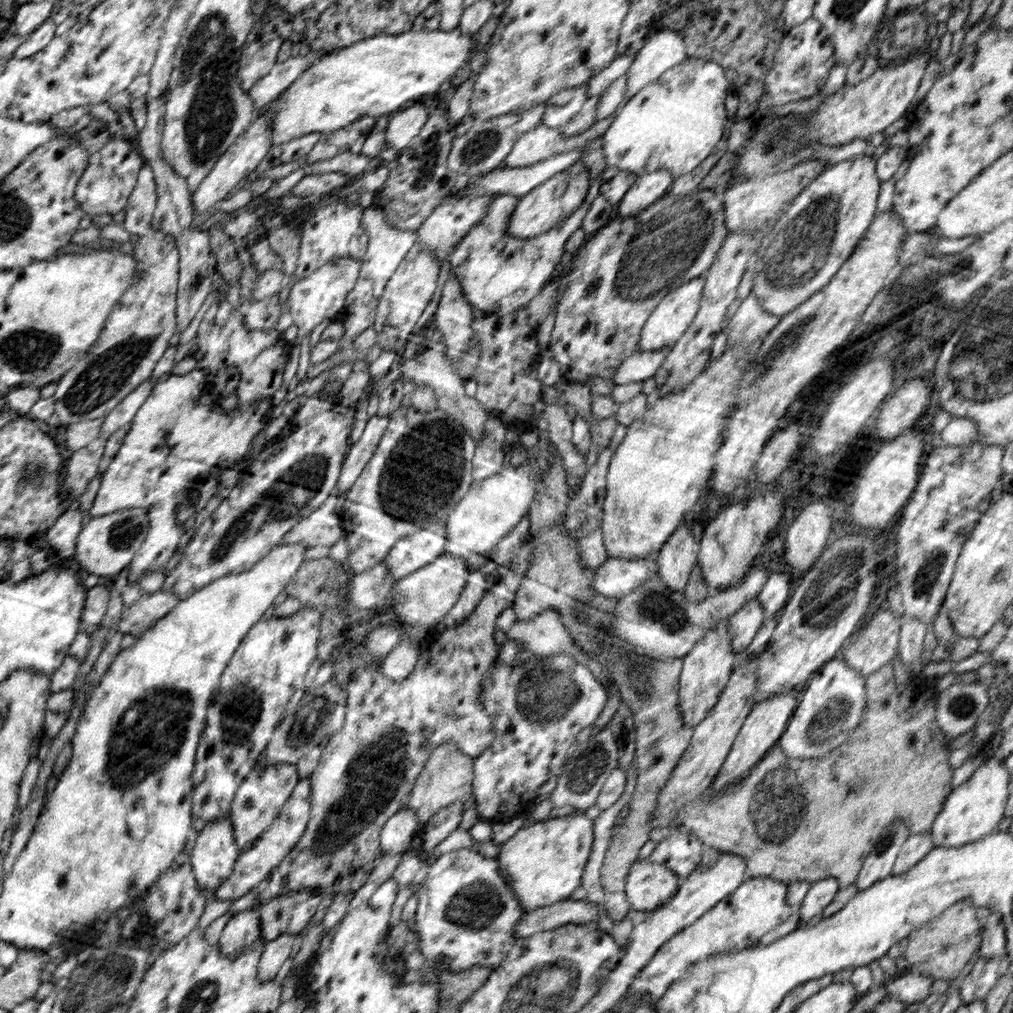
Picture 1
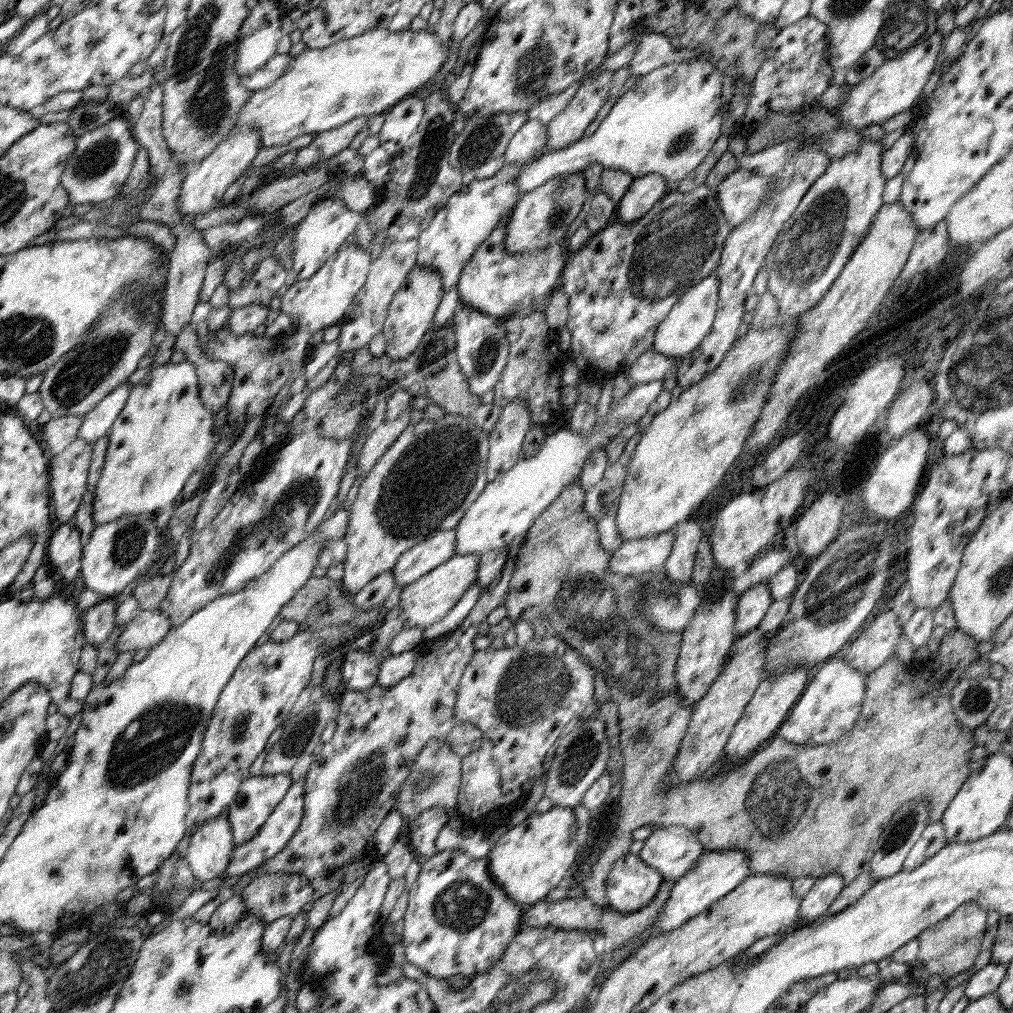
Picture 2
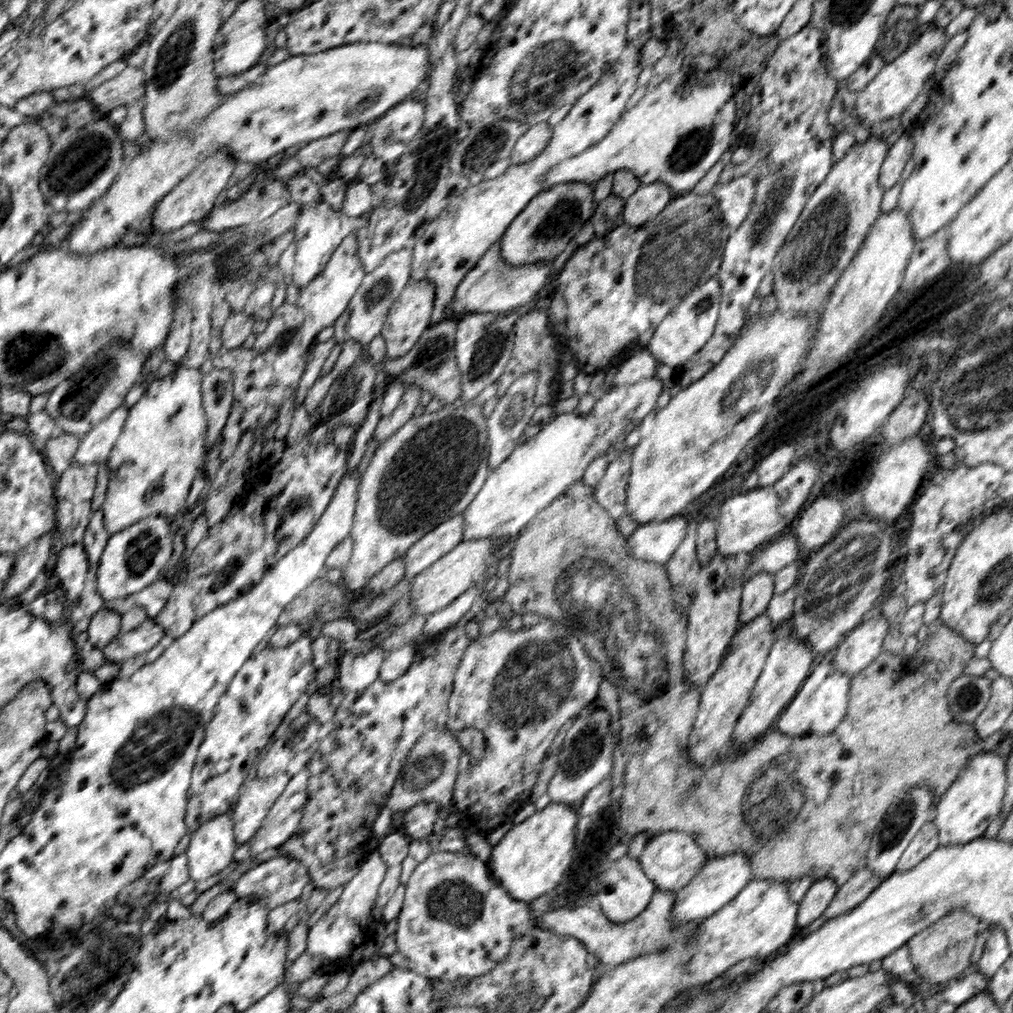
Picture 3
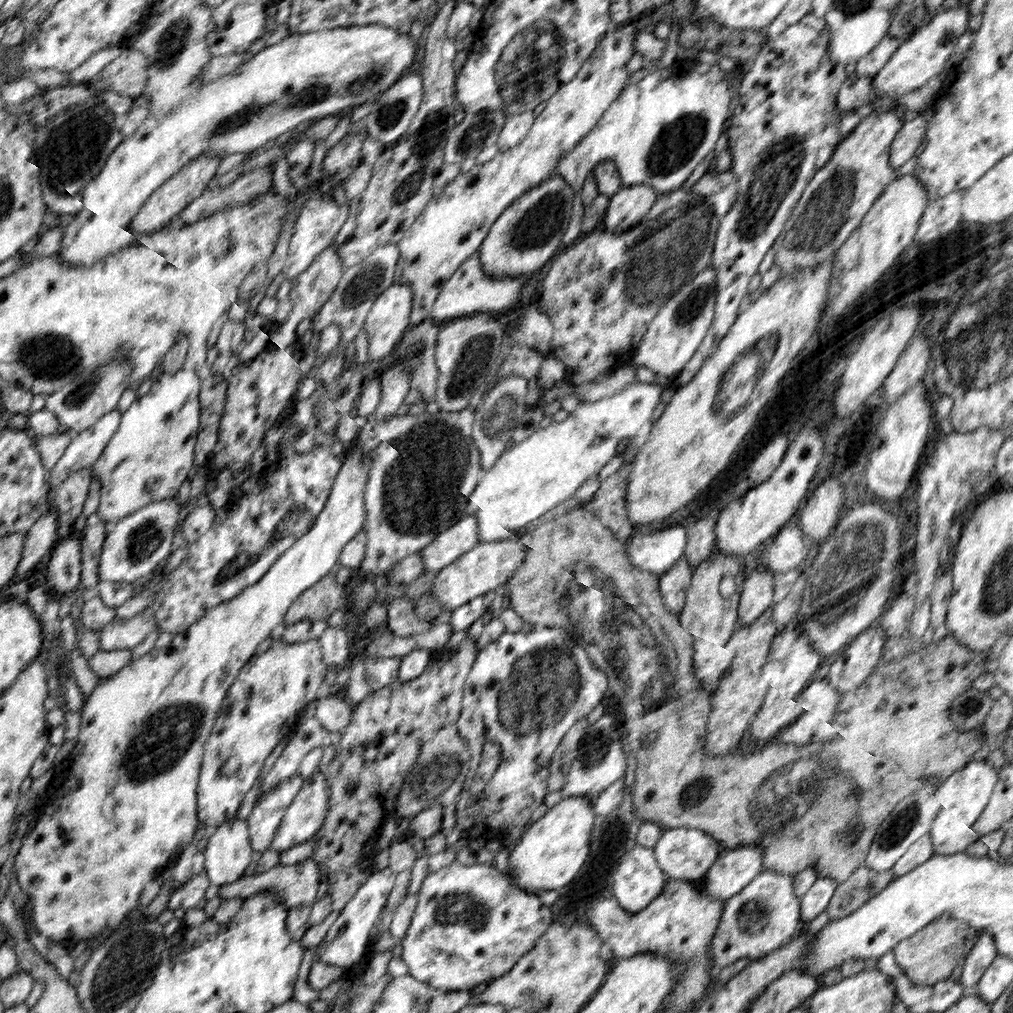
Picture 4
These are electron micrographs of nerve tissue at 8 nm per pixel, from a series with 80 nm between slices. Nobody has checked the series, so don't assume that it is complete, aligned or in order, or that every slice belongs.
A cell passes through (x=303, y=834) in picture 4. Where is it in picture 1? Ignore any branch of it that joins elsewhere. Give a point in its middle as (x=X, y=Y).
(x=257, y=865)

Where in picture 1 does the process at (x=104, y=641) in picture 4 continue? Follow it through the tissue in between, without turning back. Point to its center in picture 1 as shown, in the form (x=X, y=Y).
(x=154, y=607)

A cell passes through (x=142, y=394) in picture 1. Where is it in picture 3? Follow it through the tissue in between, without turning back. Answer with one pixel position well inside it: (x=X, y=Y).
(x=95, y=448)

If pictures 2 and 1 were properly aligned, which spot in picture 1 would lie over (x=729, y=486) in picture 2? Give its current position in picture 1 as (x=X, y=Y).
(x=714, y=495)

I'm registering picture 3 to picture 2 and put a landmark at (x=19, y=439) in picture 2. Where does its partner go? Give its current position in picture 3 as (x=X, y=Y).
(x=29, y=454)

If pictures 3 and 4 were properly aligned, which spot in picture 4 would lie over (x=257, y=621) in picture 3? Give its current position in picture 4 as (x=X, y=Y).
(x=266, y=614)

